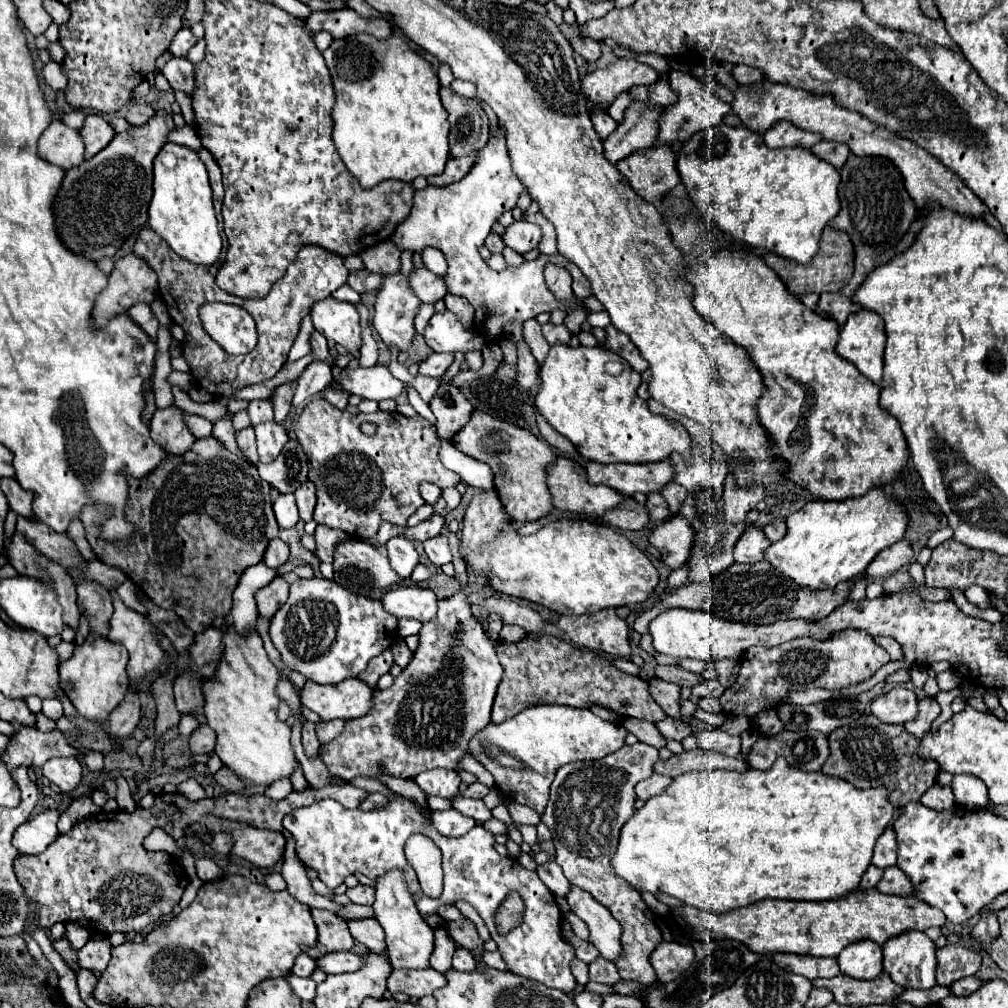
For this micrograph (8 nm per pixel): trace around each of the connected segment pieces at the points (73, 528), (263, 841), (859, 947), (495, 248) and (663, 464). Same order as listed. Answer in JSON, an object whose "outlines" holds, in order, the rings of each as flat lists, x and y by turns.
{"outlines":[[[74,520,74,522,70,524,68,536,70,536,70,540,76,544,76,548,80,550,80,554,82,554,84,560,92,560,92,558,94,558,94,552,92,552,92,548,90,548,90,544,86,542,84,526,80,524,80,520]],[[246,826,244,830,232,830,230,836,234,838,232,854,252,862,258,868,274,866,284,854,286,840,282,832]],[[872,940,846,946,838,956,840,970,856,980,874,980,882,972,882,948]],[[490,232,488,238,486,238,486,248,492,252,492,254,500,254,504,250,504,242,502,242,502,236]],[[660,460,654,464,600,464,588,462,588,480,594,484,606,484,616,488,624,496,636,492,660,492,668,482,674,480,674,466,670,460]]]}

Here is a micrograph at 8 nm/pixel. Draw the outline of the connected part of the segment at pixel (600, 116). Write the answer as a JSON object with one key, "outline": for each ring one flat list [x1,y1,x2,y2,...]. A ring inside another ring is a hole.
{"outline":[[594,112,592,122,594,122,594,128,596,128,596,132,598,132,598,136,602,140,606,140,606,136,612,134,616,130,616,126,618,126,608,112]]}

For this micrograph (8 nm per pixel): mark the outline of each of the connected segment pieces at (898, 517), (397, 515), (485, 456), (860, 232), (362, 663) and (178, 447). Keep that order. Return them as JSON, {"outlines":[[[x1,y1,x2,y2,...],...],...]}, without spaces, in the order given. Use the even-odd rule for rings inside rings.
{"outlines":[[[874,488,862,498,850,498,842,502,826,502,814,500,808,502,802,510,790,514,786,518,786,536,764,550,764,560,772,564,774,570,792,578,802,588,810,590,834,590,838,582,850,580,858,574,864,574,866,566,874,560,874,556,886,546,904,538,908,524,908,516,902,506,898,506,882,488]],[[316,396,304,406,294,432,310,460,308,478,318,490,314,520,358,540,374,538,382,520,406,524,424,504,418,492,420,482,432,482,440,488,450,488,460,482,460,476,440,462,436,428,424,418,406,418,398,412,382,410,350,416,350,412,342,412,328,400],[362,422,376,424,376,434,368,436,360,432]],[[472,412,470,422,452,438,452,444,466,456,488,464,494,472,494,488,512,522,530,522,548,516,554,510,552,496,546,484,546,468,556,462,556,452,548,442,538,440,532,432,522,430,510,422,488,416,486,412]],[[850,154,846,164,840,170,840,212,830,222,836,230,842,230,850,236,854,244,854,276,846,288,836,294,820,294,818,310,830,318,834,318,840,326,846,322,846,316,860,310,860,306,852,300,860,284,866,276,876,270,882,262,880,258,888,252,894,252,904,236,910,232,910,226,918,220,918,208,910,194,904,188,904,178,900,170,888,160,880,156,854,156]],[[314,576,290,584,288,602,270,620,270,638,294,672,318,684,340,684,364,672,368,662,392,644,396,622,380,600,352,596,334,580]],[[176,406,156,410,150,420,150,430,154,440,158,440,158,444,162,444,162,448,166,448,170,454,188,452,188,448,192,448,196,442,184,422,184,412]]]}

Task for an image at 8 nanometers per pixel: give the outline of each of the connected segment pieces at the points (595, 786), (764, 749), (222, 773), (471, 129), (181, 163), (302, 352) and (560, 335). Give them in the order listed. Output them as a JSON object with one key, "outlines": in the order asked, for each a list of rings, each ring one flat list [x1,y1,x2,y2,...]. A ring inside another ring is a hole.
{"outlines":[[[638,742,634,746,622,746,618,752,612,752,610,756,606,756,602,760,570,762,570,764,566,764,558,770,556,780,552,782,552,788,550,788,550,802,546,806,546,812,542,814,542,822,552,832,552,842,554,842,554,848,556,848,556,862,564,870,564,876,570,880,572,886,592,894,594,900,598,900,602,906,606,906,612,912,612,916,622,924,624,954,618,960,614,960,620,976,626,978,626,980,630,980,630,978,638,980,644,986,658,980,656,972,650,964,650,954,664,940,664,928,660,926,660,918,644,904,640,892,626,886,620,876,614,876,610,860,616,852,620,828,634,814,634,800,636,800,634,786,654,772,654,764,658,760,660,760,658,748]],[[784,730,776,736,762,734,752,746,748,764,756,770,768,770,778,756,784,756,790,766,804,772,818,772,828,758,828,738,812,730]],[[222,766,214,776,212,776,212,782,216,784,222,784,226,790,230,792,240,792,244,788,244,782,238,780,238,776,234,776,234,772,230,772,226,766]],[[440,88,440,98,450,114,450,152,452,156,466,156,482,150,490,138,488,114,476,100,454,94,450,88]],[[166,142,162,146,162,150,158,152,156,160,154,160,154,196,148,208,148,224,150,228,160,234,168,246,182,256,184,260,192,262,192,264,204,264,204,266,212,266,222,250,222,238,220,238,220,230,218,230,218,220,214,214,214,206,212,206,212,190,208,184,208,174,204,164,198,160,198,154,194,150,188,150,184,146,178,144,170,144],[164,156,174,156,174,162,168,164,168,160,164,160]],[[306,316,302,320,300,334,298,334,298,338,296,338,296,342,294,342,292,350,290,350,290,356,288,356,287,361,296,362,296,360,300,360,302,356,306,356,310,352,310,336,312,336,312,332,314,332,312,320,310,320,310,316]],[[548,322,548,324,544,324,544,326,542,326,542,332,544,332,544,338,548,340,548,344,554,344,554,342,568,344,568,342,570,342,570,338,572,338,572,332,570,332,564,324,556,326,556,324]]]}

